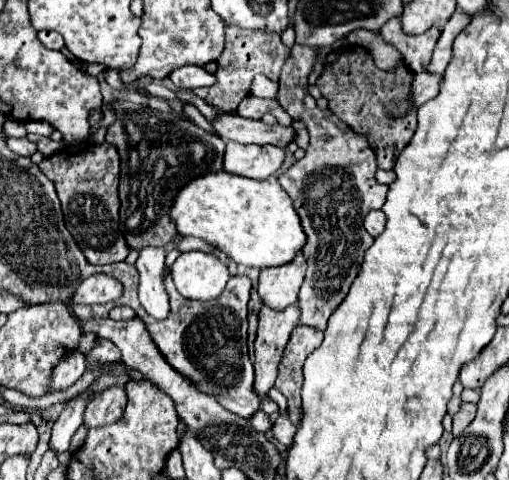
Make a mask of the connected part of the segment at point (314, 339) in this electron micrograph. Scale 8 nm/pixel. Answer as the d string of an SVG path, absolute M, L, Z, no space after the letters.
M298 325L290 341L284 349L280 367L278 367L278 379L276 389L288 399L288 417L294 425L302 419L302 403L300 403L300 387L302 387L302 365L306 357L322 343L322 333L308 325Z

